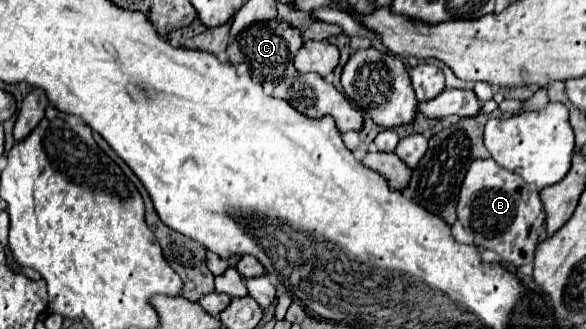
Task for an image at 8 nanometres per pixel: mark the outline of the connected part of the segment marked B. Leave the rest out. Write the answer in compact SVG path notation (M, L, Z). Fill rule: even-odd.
M492 158L474 160L460 186L458 220L474 234L474 244L494 250L502 260L514 262L518 268L532 264L540 228L546 218L538 190L528 186L518 174L498 166Z

